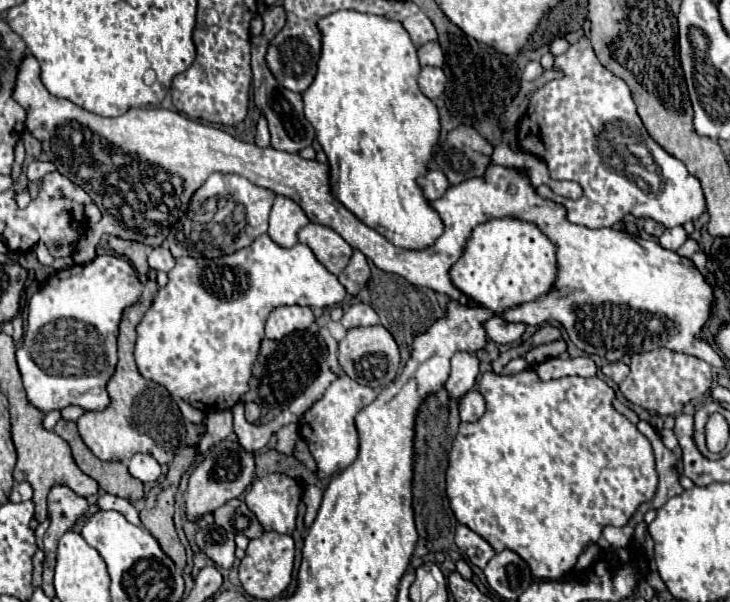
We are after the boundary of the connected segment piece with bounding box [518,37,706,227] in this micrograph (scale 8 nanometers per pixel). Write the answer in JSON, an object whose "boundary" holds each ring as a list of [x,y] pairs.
{"boundary":[[[582,37],[576,45],[570,45],[558,61],[570,61],[568,67],[564,65],[564,77],[554,79],[540,89],[534,91],[530,97],[528,109],[518,127],[518,149],[522,153],[540,157],[550,173],[550,179],[558,181],[576,181],[584,189],[584,195],[578,201],[562,199],[552,193],[548,185],[536,187],[536,193],[544,199],[550,199],[566,209],[566,217],[570,223],[586,225],[586,227],[612,227],[624,215],[634,215],[636,219],[654,219],[664,223],[666,227],[676,227],[686,221],[694,221],[706,209],[704,193],[700,181],[688,173],[686,165],[666,153],[644,129],[636,105],[632,101],[628,85],[610,73],[594,55],[590,41]]]}

